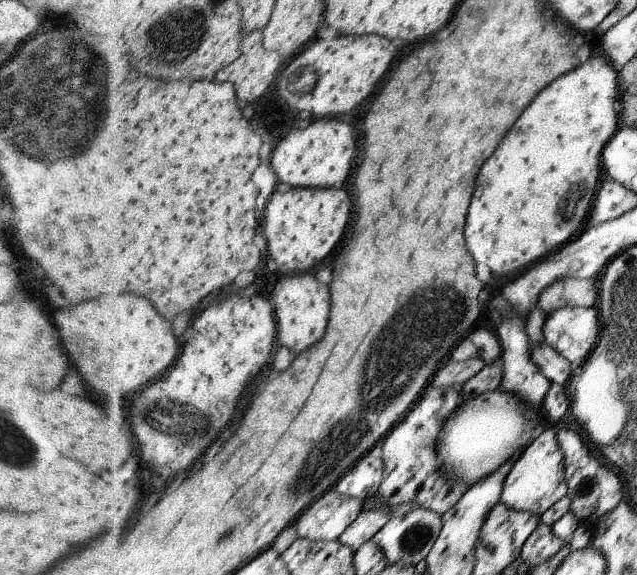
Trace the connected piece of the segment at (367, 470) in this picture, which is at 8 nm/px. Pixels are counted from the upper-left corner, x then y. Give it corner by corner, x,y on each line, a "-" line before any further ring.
387,436
379,440
379,444
375,448
369,449
365,456
357,462
357,466
338,482
336,489
341,494
362,500
379,495
378,490
383,482
382,444
385,439

